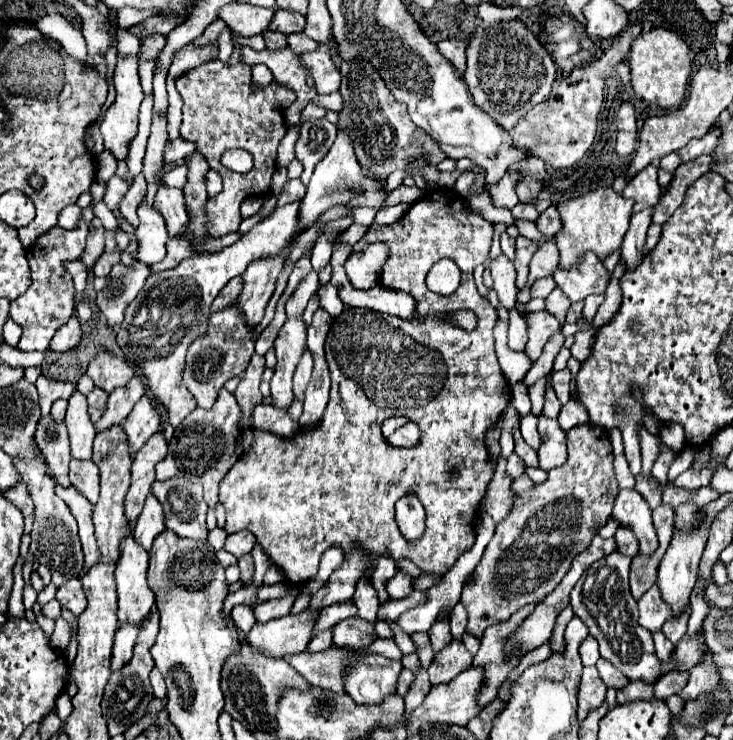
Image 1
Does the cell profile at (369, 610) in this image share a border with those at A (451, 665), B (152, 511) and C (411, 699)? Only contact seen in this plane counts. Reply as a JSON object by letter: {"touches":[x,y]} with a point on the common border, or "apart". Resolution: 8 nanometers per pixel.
{"A":"apart","B":"apart","C":"apart"}

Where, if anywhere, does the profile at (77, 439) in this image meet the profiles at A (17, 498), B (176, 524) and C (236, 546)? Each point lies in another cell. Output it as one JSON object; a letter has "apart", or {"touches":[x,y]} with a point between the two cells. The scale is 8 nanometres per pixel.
{"A":"apart","B":"apart","C":"apart"}

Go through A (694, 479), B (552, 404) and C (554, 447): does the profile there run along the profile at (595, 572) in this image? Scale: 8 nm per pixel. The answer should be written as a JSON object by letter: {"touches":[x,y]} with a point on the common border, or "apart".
{"A":"apart","B":"apart","C":"apart"}

